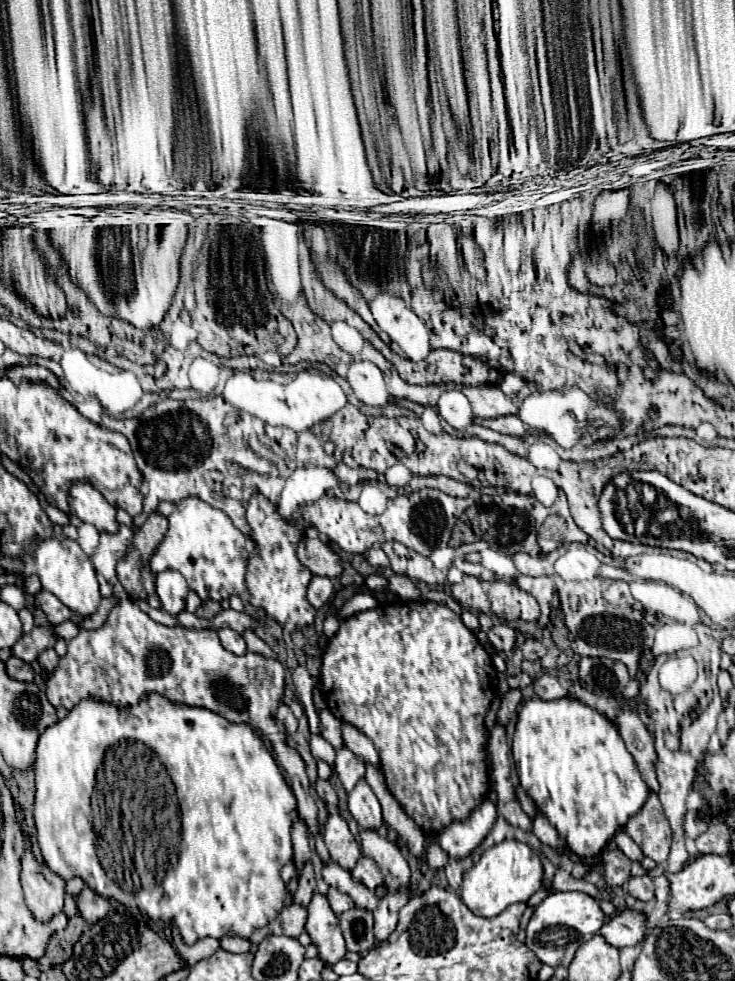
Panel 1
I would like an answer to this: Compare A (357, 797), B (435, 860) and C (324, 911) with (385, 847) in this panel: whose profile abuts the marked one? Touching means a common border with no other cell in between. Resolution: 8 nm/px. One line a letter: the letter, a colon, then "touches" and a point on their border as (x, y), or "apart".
A: touches (368, 829)
B: apart
C: apart

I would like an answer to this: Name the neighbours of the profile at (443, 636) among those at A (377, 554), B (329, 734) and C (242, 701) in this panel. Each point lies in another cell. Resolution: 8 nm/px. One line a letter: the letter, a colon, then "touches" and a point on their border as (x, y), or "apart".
A: apart
B: touches (334, 715)
C: apart

